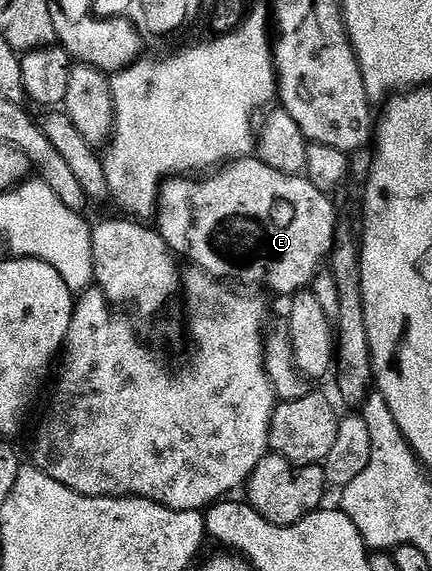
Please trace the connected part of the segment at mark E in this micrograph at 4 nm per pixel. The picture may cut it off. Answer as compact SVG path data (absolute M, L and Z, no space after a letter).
M245 157L233 159L203 177L169 177L165 179L160 185L160 199L156 203L154 226L172 252L180 257L185 255L192 262L189 264L195 265L199 270L214 276L215 279L231 281L233 284L243 285L245 288L265 287L266 290L273 291L276 295L292 297L297 292L303 292L313 282L332 254L338 223L336 223L336 207L328 199L331 198L316 188L307 177L278 173L278 169L270 169L270 165L263 163L259 157Z

